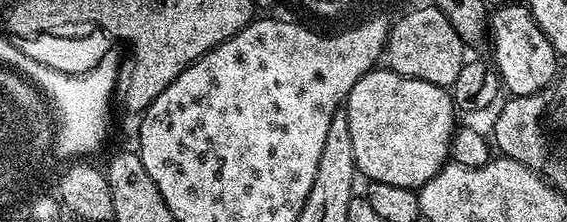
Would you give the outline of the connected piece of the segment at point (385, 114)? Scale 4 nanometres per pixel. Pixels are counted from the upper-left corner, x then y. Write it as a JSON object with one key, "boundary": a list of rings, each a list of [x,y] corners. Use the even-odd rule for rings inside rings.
{"boundary":[[[374,68],[353,85],[343,107],[350,122],[354,164],[370,182],[399,184],[399,188],[417,190],[450,161],[449,145],[459,119],[456,118],[458,115],[455,113],[452,93],[446,87],[427,84],[427,80],[408,78],[388,68]]]}

